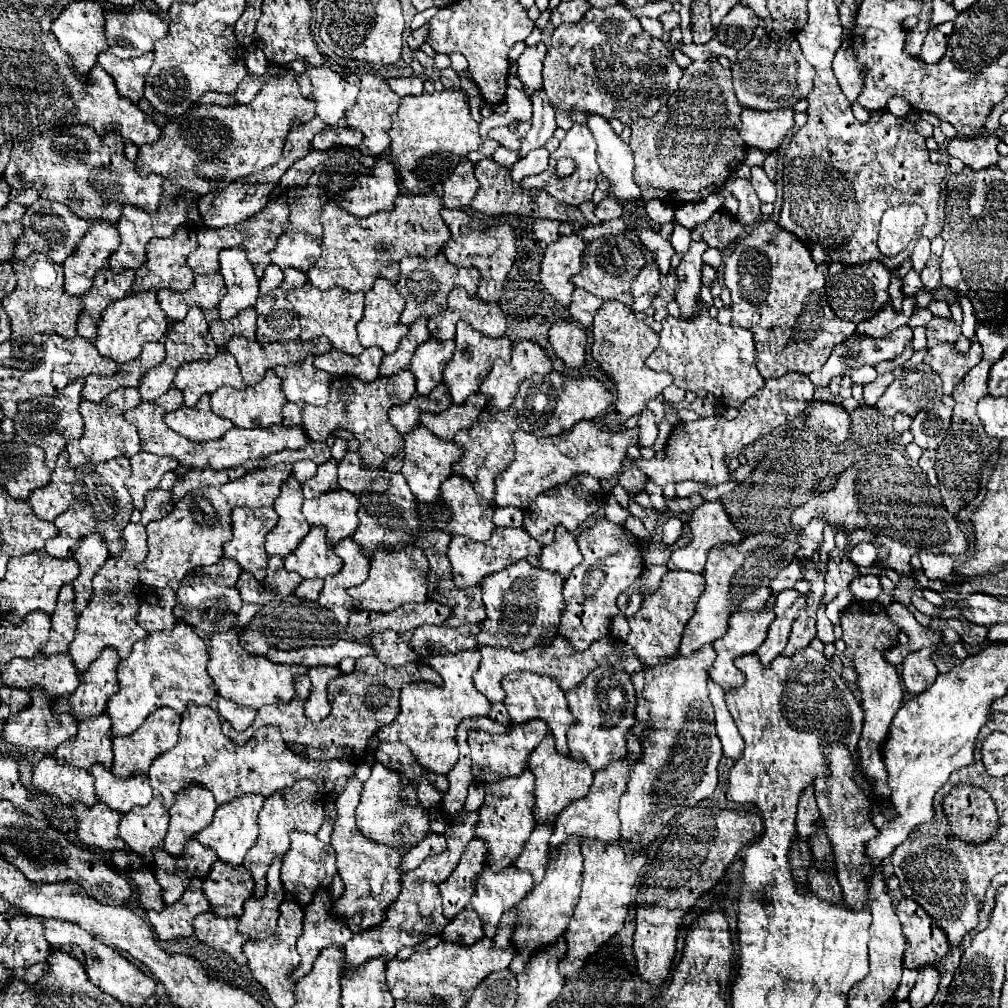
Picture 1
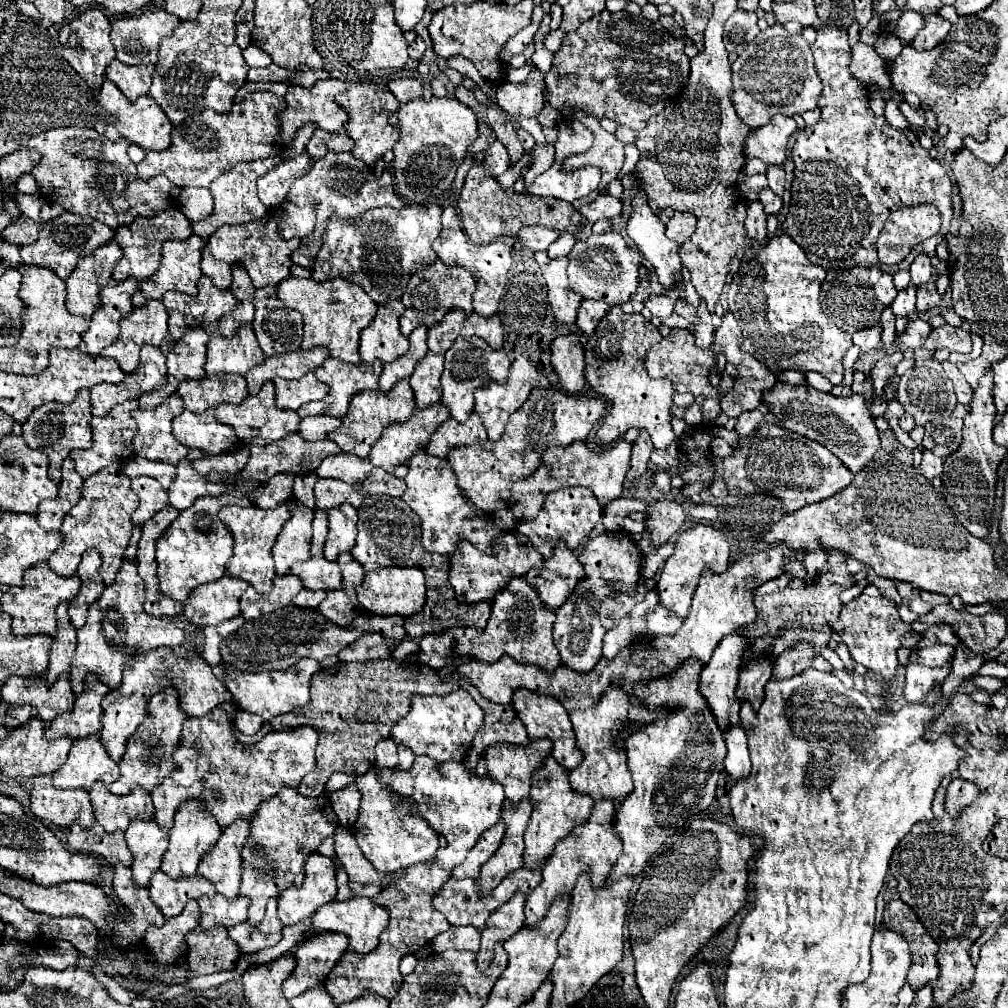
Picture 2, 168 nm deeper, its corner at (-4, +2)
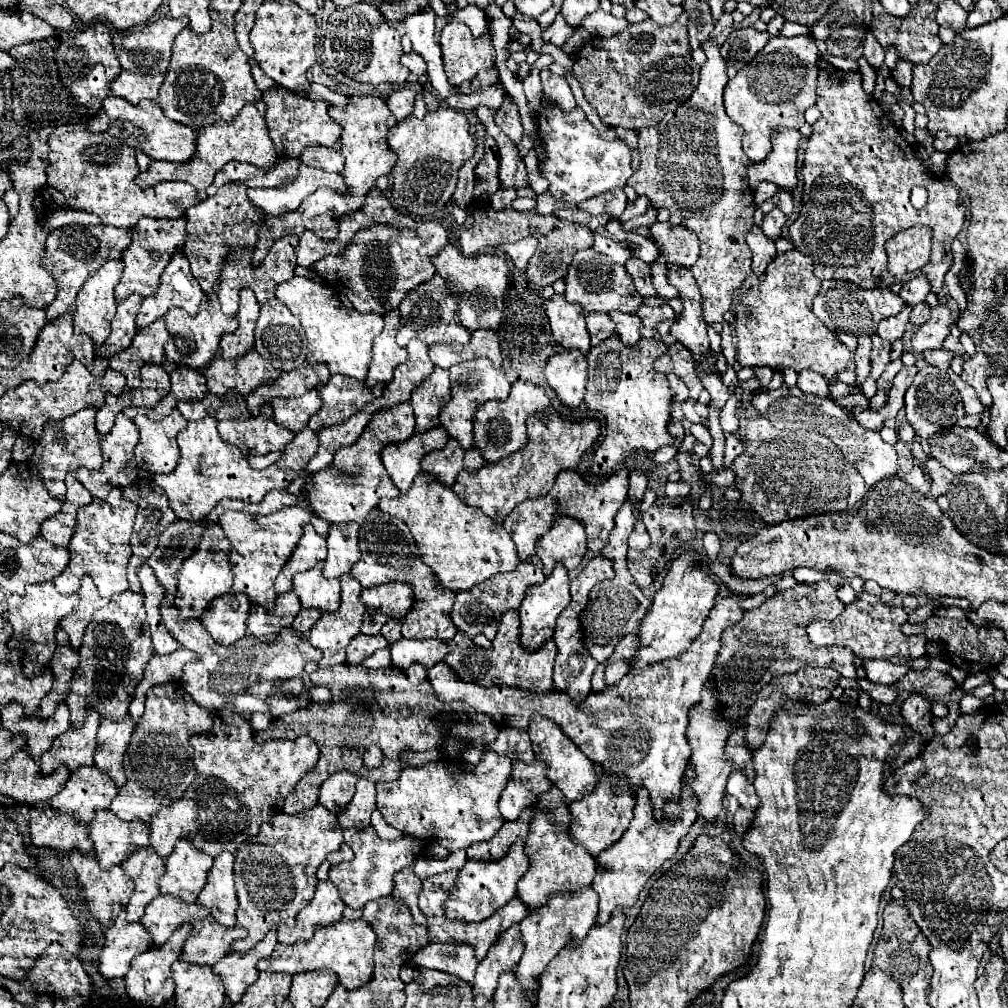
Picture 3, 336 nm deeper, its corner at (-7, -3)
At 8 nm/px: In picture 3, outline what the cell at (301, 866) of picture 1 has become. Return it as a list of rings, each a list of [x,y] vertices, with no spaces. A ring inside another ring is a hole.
[[[318,881],[316,893],[312,903],[308,903],[298,915],[294,927],[280,925],[278,927],[278,939],[282,943],[294,943],[300,939],[310,939],[316,925],[330,925],[342,917],[344,903],[340,899],[340,893],[336,891],[332,881]]]

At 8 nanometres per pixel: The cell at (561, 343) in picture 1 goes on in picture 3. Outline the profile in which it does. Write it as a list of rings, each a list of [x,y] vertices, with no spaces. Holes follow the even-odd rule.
[[[576,349],[554,353],[546,363],[546,381],[562,405],[576,409],[586,395],[586,357]]]

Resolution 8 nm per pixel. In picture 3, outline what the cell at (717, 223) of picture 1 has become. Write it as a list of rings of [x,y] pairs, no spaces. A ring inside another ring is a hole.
[[[724,33],[704,41],[702,49],[706,53],[706,63],[700,67],[700,83],[692,97],[682,103],[674,113],[668,113],[660,123],[638,131],[638,151],[640,151],[640,169],[628,179],[628,185],[636,189],[638,195],[646,195],[652,201],[652,207],[666,207],[670,211],[670,221],[676,225],[686,225],[700,239],[700,257],[690,267],[700,293],[702,293],[702,311],[706,323],[722,323],[722,315],[730,309],[738,287],[752,273],[752,251],[746,245],[744,237],[754,225],[754,197],[746,179],[748,157],[742,151],[744,131],[736,125],[724,111],[722,91],[728,83],[726,61],[720,55],[724,43]]]

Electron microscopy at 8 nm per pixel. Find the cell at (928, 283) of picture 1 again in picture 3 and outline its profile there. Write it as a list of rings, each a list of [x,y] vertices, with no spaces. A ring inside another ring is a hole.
[[[918,303],[918,305],[914,305],[914,309],[912,309],[912,313],[910,313],[910,321],[914,323],[914,325],[922,325],[922,323],[926,323],[930,319],[930,305],[928,303]]]

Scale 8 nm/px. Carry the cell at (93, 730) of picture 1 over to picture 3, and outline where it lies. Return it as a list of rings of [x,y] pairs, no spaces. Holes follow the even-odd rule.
[[[96,765],[78,767],[70,773],[66,787],[52,801],[48,801],[48,805],[56,811],[76,815],[82,823],[90,823],[92,813],[98,809],[108,809],[116,793],[118,789],[114,781]]]

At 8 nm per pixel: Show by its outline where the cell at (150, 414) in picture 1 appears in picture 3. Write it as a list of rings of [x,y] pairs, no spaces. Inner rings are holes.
[[[172,409],[172,413],[162,421],[152,421],[146,415],[136,415],[134,423],[140,431],[140,443],[134,449],[138,467],[150,473],[174,471],[180,459],[176,435],[186,425],[186,419],[180,415],[180,411]]]

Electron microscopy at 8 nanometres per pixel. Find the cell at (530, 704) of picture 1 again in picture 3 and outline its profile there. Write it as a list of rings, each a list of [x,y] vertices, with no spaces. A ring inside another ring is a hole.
[[[534,717],[530,727],[528,727],[528,735],[532,739],[532,747],[536,753],[536,759],[544,761],[548,765],[548,779],[566,795],[566,799],[576,799],[576,795],[582,795],[584,791],[590,791],[592,787],[596,787],[596,765],[580,751],[580,747],[568,739],[564,735],[564,731],[546,717]]]

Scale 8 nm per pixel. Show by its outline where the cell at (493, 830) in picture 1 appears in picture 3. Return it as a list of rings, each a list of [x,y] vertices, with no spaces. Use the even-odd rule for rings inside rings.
[[[518,839],[508,849],[508,853],[498,861],[488,861],[488,863],[466,861],[466,865],[460,869],[460,879],[456,879],[456,887],[452,889],[452,895],[444,905],[446,915],[450,915],[450,919],[464,919],[470,923],[486,919],[516,895],[516,883],[526,871],[528,871],[528,857],[524,855],[522,839]]]

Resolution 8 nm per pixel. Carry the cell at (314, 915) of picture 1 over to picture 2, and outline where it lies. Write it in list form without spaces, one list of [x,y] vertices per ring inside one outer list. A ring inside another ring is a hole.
[[[323,932],[309,938],[295,952],[295,970],[283,982],[283,996],[287,1000],[325,982],[331,968],[341,960],[347,948],[347,936]]]

